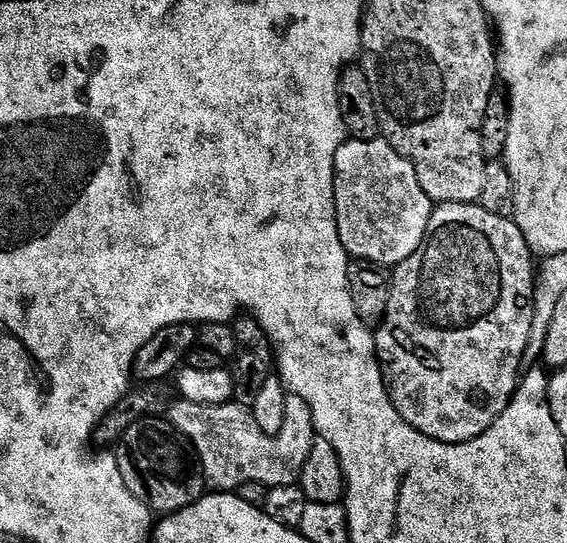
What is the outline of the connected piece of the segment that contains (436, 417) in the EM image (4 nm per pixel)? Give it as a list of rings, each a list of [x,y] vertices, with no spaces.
[[[440,203],[432,210],[432,218],[426,227],[426,235],[422,239],[422,243],[418,247],[418,251],[414,251],[414,255],[410,255],[410,259],[406,259],[400,265],[395,266],[392,273],[392,290],[390,291],[390,303],[388,310],[384,316],[384,320],[380,322],[375,330],[376,339],[376,358],[380,361],[380,369],[384,372],[384,383],[388,387],[388,395],[392,398],[394,407],[402,415],[402,419],[406,419],[406,423],[410,423],[410,427],[414,427],[419,433],[424,433],[428,437],[433,437],[436,441],[441,441],[447,445],[457,445],[463,441],[472,441],[476,437],[480,437],[487,429],[500,418],[502,411],[506,411],[506,407],[512,401],[512,396],[516,394],[518,382],[522,377],[522,369],[520,373],[520,364],[524,361],[524,352],[528,349],[528,340],[532,337],[532,324],[536,321],[536,269],[532,266],[532,257],[534,258],[534,250],[528,246],[526,239],[522,235],[522,231],[516,226],[515,220],[499,217],[496,213],[491,213],[488,209],[483,209],[483,204],[473,203]]]

